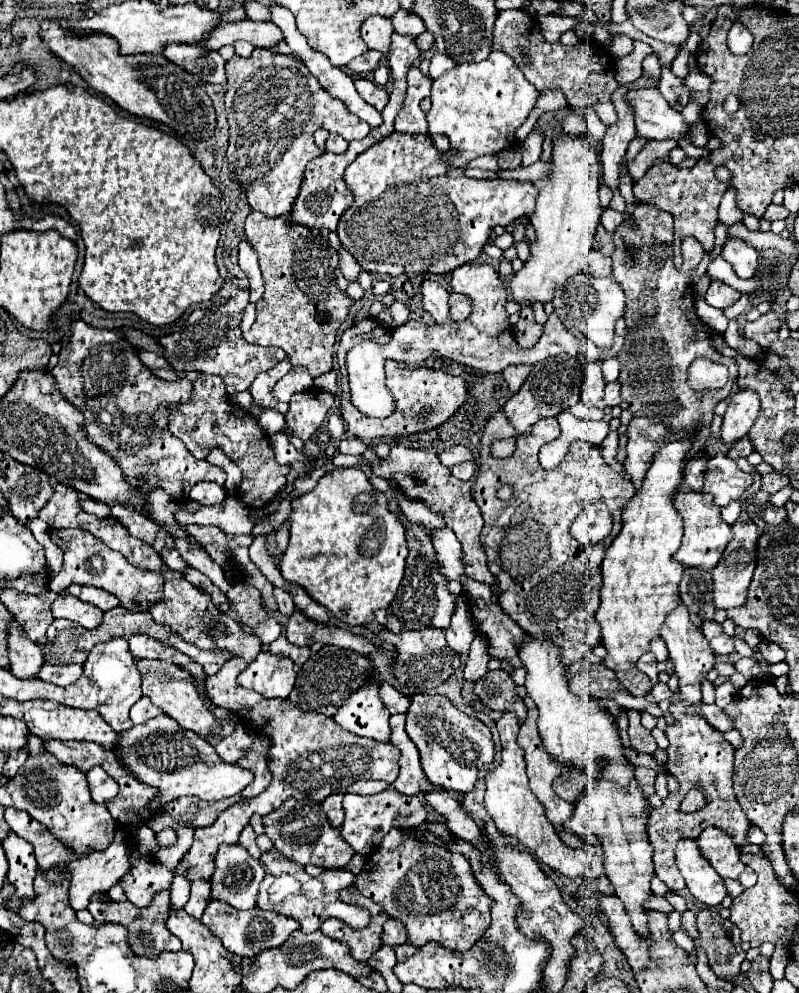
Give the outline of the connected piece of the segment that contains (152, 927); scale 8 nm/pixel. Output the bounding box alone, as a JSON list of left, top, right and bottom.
[87,890,181,956]

